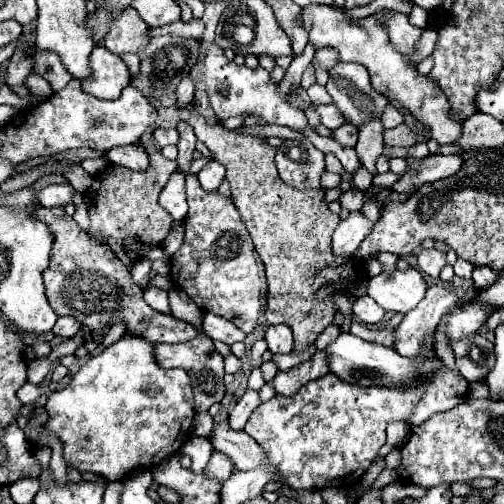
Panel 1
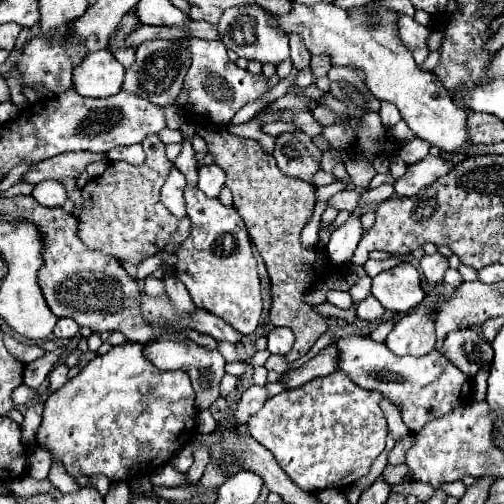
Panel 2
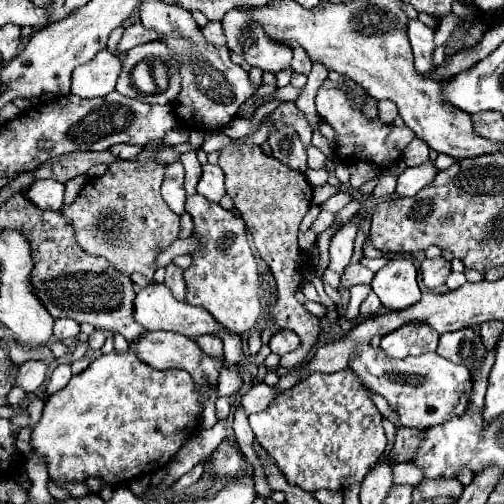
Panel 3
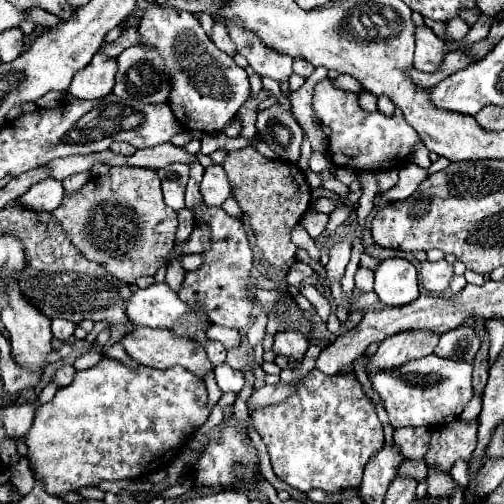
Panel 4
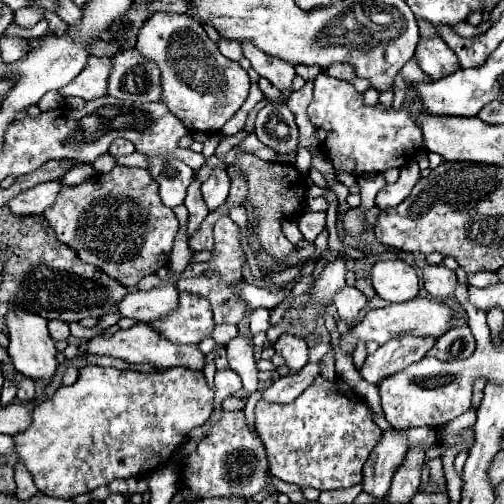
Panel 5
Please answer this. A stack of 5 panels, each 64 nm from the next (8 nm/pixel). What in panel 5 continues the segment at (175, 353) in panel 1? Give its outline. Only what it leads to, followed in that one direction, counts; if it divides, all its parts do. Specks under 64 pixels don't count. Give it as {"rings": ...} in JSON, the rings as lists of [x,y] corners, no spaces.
{"rings":[[[136,324],[128,330],[118,330],[112,336],[96,336],[96,338],[88,340],[86,352],[96,354],[96,356],[120,358],[120,360],[126,360],[132,364],[146,364],[148,362],[148,364],[154,364],[156,368],[172,368],[172,366],[184,366],[190,370],[202,370],[204,368],[204,354],[198,350],[198,346],[170,344],[168,340],[158,336],[158,332],[154,332],[146,324]]]}

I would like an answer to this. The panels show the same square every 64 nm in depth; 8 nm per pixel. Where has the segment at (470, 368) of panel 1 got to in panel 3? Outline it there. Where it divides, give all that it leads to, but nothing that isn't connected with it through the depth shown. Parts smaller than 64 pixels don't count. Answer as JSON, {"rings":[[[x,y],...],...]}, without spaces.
{"rings":[[[462,328],[456,332],[442,334],[436,352],[440,356],[444,356],[456,364],[464,364],[468,368],[472,368],[472,364],[476,360],[486,356],[484,344],[482,344],[480,336],[476,334],[476,330],[472,330],[472,328]]]}

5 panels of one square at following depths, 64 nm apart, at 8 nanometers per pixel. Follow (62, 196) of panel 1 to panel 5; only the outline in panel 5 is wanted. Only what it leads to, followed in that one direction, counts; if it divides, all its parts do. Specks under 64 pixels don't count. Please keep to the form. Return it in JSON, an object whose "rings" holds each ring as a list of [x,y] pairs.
{"rings":[[[44,182],[38,184],[34,188],[28,188],[20,194],[16,194],[14,198],[8,200],[8,208],[14,216],[34,216],[34,214],[42,214],[44,208],[48,208],[56,196],[60,192],[60,182]]]}

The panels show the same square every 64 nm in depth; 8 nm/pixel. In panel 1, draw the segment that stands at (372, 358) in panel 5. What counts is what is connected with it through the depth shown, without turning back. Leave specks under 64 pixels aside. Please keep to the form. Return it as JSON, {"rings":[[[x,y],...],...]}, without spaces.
{"rings":[[[456,276],[452,282],[442,282],[442,280],[438,280],[434,286],[430,286],[430,288],[426,290],[426,296],[422,298],[422,302],[420,302],[414,310],[410,310],[410,312],[404,316],[404,320],[396,326],[392,348],[394,348],[400,356],[418,356],[418,354],[422,352],[422,348],[424,348],[424,338],[434,334],[434,330],[436,330],[436,326],[438,326],[442,314],[464,294],[464,288],[470,288],[470,286],[472,286],[472,280],[464,280],[464,278],[458,278],[458,276]]]}

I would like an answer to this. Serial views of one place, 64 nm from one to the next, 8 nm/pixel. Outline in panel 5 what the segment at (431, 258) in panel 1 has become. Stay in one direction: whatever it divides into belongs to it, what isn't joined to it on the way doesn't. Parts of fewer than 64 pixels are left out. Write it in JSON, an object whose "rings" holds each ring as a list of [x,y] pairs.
{"rings":[[[424,266],[422,268],[422,280],[428,294],[436,300],[448,300],[454,298],[454,286],[456,286],[456,274],[444,266]]]}

